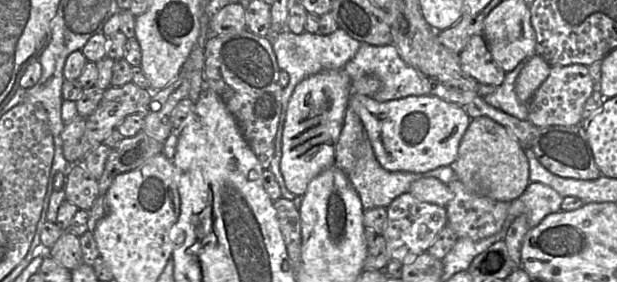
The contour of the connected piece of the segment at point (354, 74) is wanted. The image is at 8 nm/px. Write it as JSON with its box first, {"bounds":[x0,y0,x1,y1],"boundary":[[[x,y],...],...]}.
{"bounds":[344,43,431,102],"boundary":[[[361,43],[358,52],[344,66],[344,70],[352,80],[369,74],[378,77],[383,86],[372,98],[379,102],[398,100],[408,96],[431,95],[427,77],[406,64],[393,44],[374,46],[368,43]]]}

